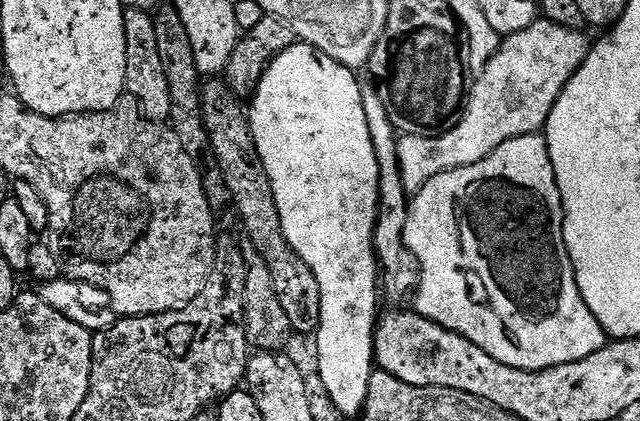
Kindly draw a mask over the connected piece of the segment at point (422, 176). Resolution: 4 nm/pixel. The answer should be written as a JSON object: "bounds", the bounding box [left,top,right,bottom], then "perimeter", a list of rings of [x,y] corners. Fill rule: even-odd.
{"bounds":[397,18,589,193],"perimeter":[[[537,18],[533,22],[533,26],[506,37],[500,43],[497,54],[493,54],[493,58],[489,58],[483,73],[474,77],[465,107],[458,119],[450,125],[449,130],[433,136],[400,135],[398,137],[397,158],[403,185],[407,187],[408,193],[420,192],[425,186],[425,182],[429,182],[437,174],[464,168],[473,162],[481,162],[481,158],[493,154],[493,150],[497,150],[497,146],[501,146],[513,138],[542,133],[547,127],[551,107],[555,105],[557,98],[573,78],[573,74],[585,62],[589,51],[589,40],[586,40],[585,37],[583,32],[574,32],[565,26],[557,26],[542,18]]]}

